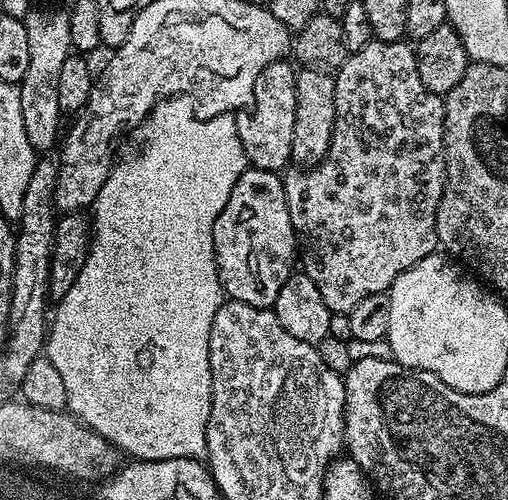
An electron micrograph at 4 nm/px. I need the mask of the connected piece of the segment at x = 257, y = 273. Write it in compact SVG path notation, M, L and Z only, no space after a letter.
M249 166L242 177L238 177L230 193L230 201L226 201L226 209L222 209L222 213L218 213L218 221L214 221L214 253L216 268L220 270L220 284L228 299L237 299L255 307L275 308L282 285L294 274L295 267L292 266L298 263L296 231L290 221L290 209L286 209L284 181L277 172Z

